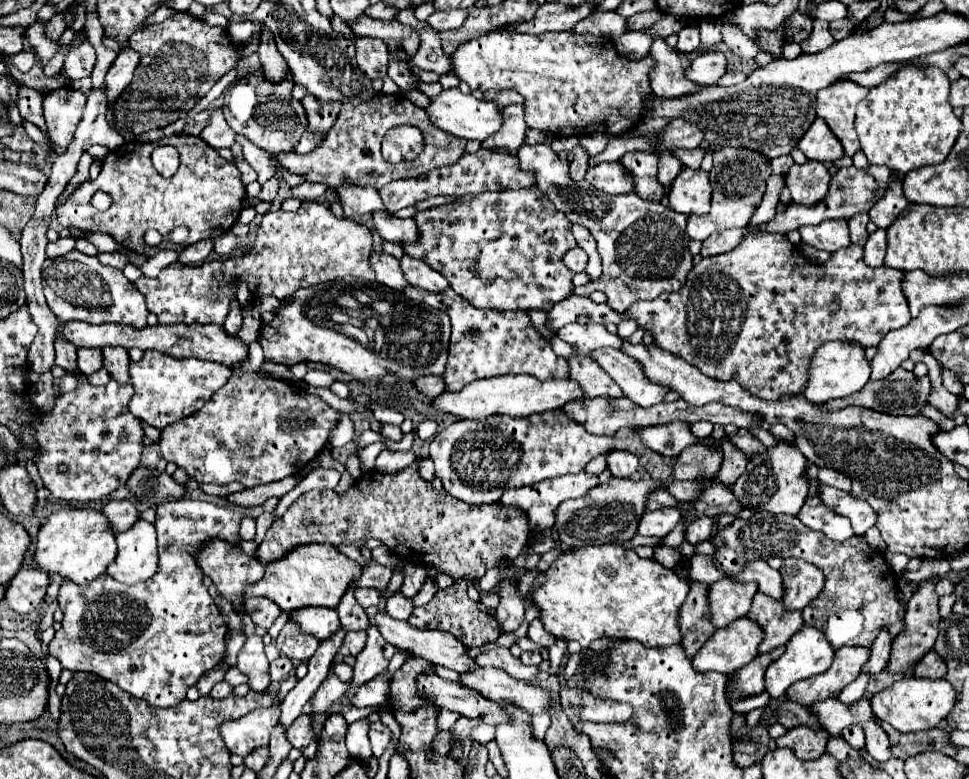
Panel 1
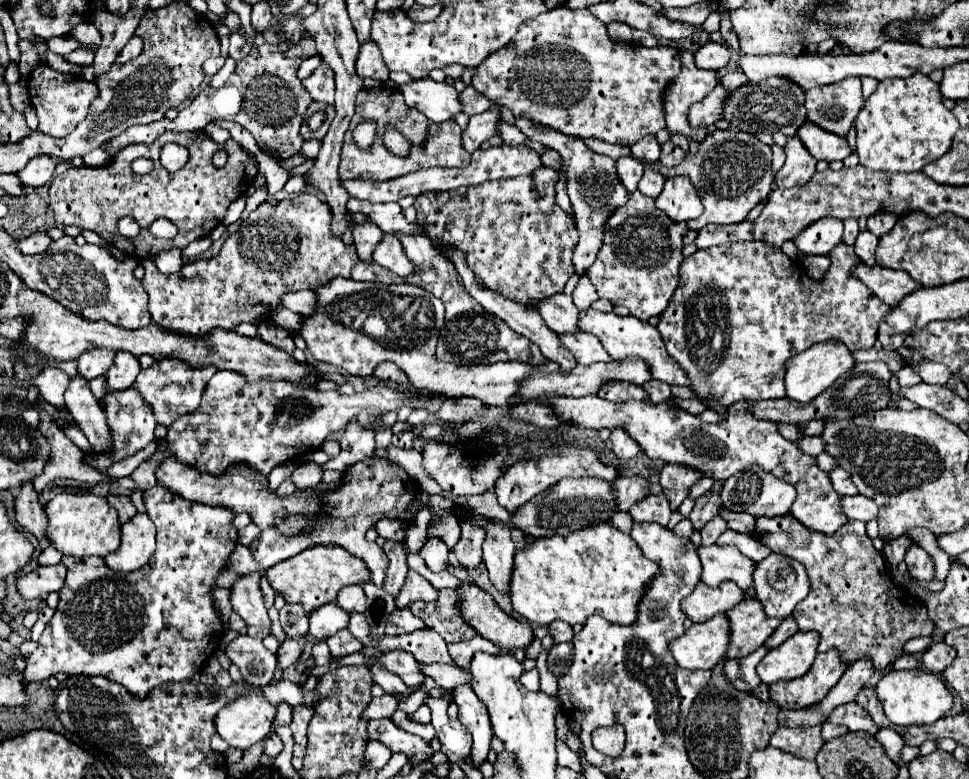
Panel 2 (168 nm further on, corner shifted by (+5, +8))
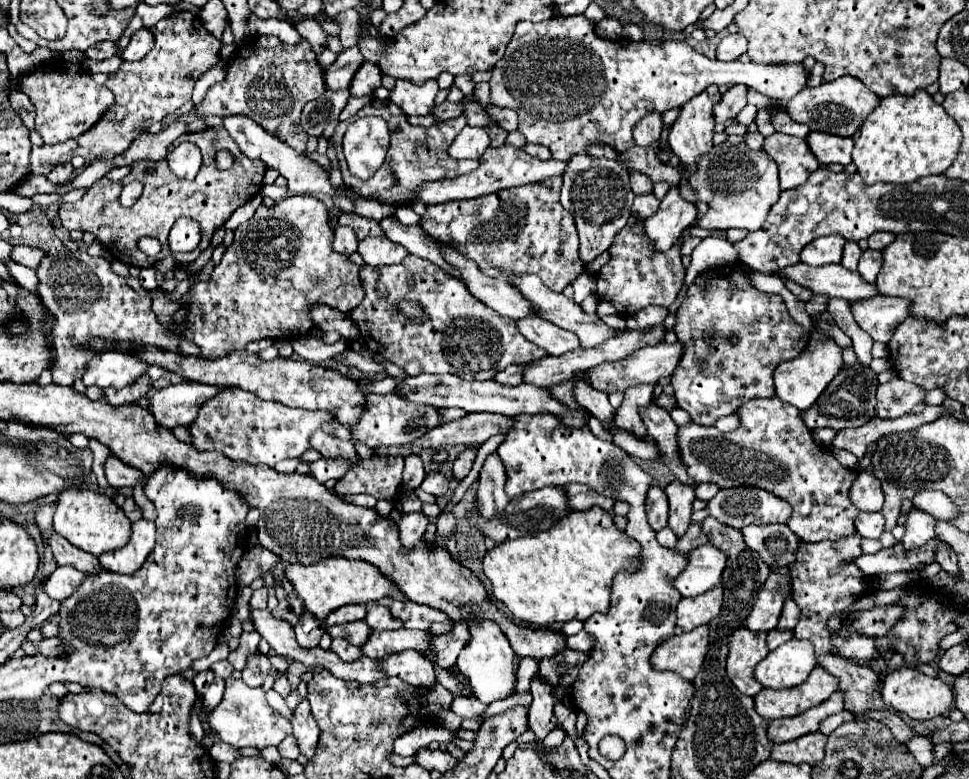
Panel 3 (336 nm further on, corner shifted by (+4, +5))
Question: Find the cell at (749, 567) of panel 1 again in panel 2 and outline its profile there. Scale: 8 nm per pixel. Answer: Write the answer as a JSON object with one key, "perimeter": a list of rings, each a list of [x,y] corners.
{"perimeter":[[[698,547],[702,561],[702,581],[710,587],[718,587],[724,581],[734,581],[738,587],[752,587],[752,575],[756,563],[740,553],[738,547]]]}

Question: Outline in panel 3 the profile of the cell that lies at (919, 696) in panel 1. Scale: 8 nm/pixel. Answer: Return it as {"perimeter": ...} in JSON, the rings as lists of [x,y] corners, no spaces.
{"perimeter":[[[903,666],[899,670],[889,672],[885,686],[881,690],[881,698],[885,706],[911,716],[913,720],[931,720],[935,716],[941,716],[949,712],[953,704],[953,692],[947,682],[943,682],[941,678],[931,678],[913,666]]]}

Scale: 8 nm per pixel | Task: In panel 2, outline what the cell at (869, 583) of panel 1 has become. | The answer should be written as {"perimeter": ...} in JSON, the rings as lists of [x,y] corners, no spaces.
{"perimeter":[[[788,513],[756,519],[754,535],[760,535],[758,543],[774,553],[790,555],[806,567],[812,589],[810,595],[796,605],[792,617],[800,631],[820,633],[818,651],[838,649],[840,655],[844,655],[842,661],[848,665],[856,659],[870,657],[874,669],[884,671],[902,655],[906,641],[932,635],[934,623],[924,605],[894,581],[890,565],[882,553],[874,549],[862,521],[848,521],[834,535],[824,535],[820,531],[808,531],[808,527]]]}

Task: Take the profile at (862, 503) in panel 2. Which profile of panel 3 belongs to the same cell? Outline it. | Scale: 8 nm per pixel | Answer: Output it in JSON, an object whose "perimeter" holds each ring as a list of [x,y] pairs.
{"perimeter":[[[861,512],[855,520],[855,526],[861,538],[879,540],[881,534],[885,532],[885,518],[879,512]]]}

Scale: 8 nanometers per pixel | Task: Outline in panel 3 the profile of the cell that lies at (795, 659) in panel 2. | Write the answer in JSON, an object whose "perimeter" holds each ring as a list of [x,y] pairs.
{"perimeter":[[[793,638],[763,658],[755,668],[755,680],[771,690],[793,688],[805,682],[815,666],[817,660],[811,642]]]}

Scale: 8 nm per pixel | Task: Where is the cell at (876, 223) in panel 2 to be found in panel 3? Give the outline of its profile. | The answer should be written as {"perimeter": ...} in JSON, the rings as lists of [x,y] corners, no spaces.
{"perimeter":[[[877,232],[877,234],[869,236],[867,242],[869,242],[871,250],[883,250],[885,246],[889,246],[893,242],[893,238],[895,238],[895,234],[891,234],[891,232]]]}

